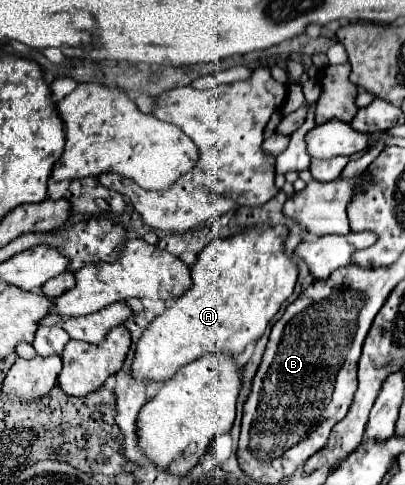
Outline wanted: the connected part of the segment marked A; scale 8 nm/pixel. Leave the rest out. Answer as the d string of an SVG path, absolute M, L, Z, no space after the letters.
M273 226L269 230L251 228L237 236L209 242L203 248L203 252L197 256L195 266L191 268L193 286L181 298L173 300L167 306L167 310L161 316L157 316L141 334L135 346L135 358L131 364L133 378L145 380L145 382L165 382L173 378L173 374L181 366L205 354L237 356L249 344L255 344L263 336L271 318L279 312L281 304L293 294L293 288L295 288L297 266L283 252L283 242L287 234L289 230L285 226Z

